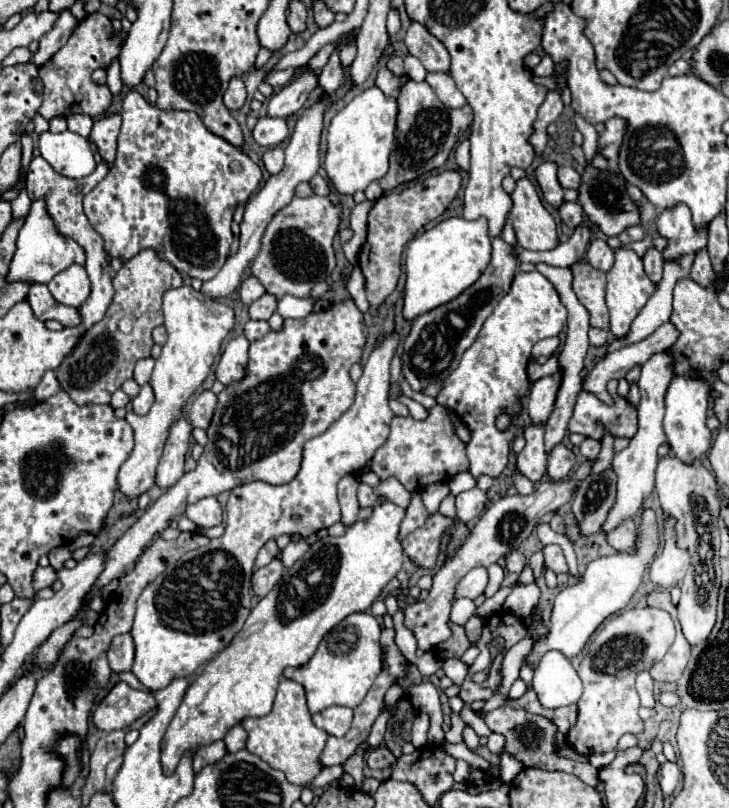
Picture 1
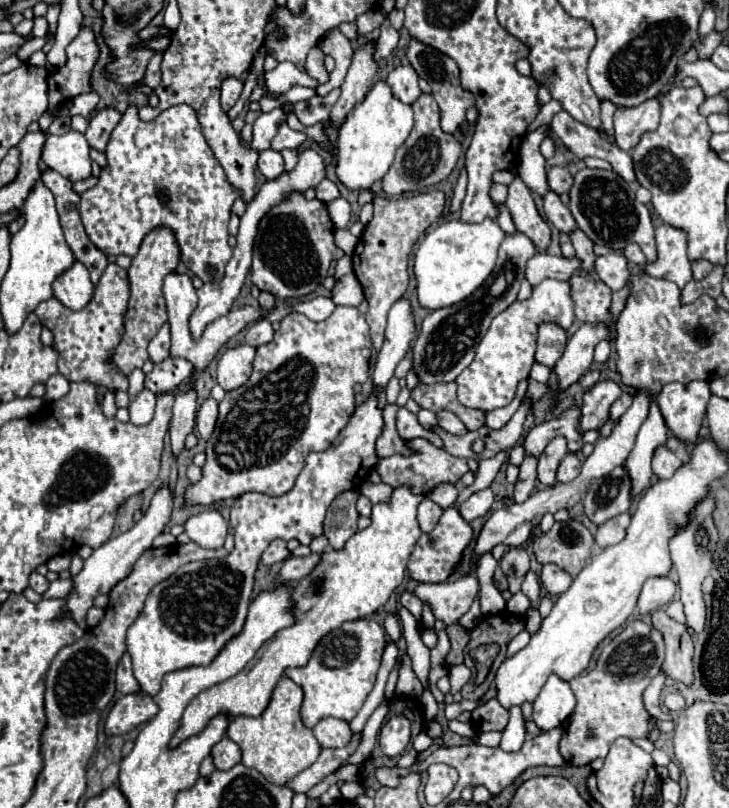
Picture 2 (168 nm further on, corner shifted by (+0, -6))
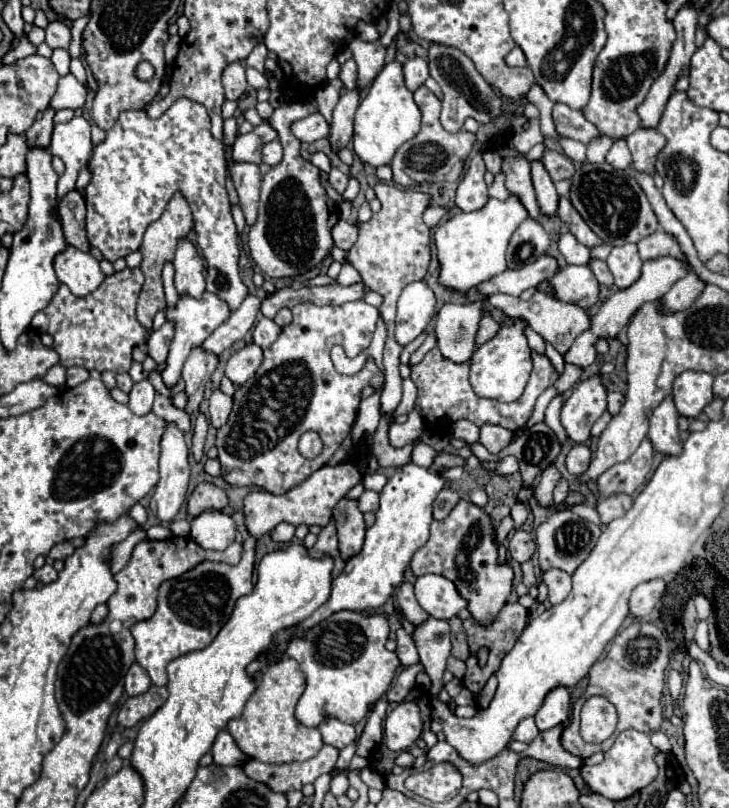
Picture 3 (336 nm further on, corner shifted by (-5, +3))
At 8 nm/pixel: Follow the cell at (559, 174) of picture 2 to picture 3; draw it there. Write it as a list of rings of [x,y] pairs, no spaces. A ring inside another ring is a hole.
[[[545,151],[543,157],[541,157],[541,163],[543,163],[543,167],[547,169],[547,173],[553,181],[571,179],[573,173],[575,173],[573,161],[567,155],[561,155],[557,151]]]

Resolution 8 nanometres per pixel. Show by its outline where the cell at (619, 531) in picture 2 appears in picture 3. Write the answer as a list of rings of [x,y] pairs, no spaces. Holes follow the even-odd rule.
[[[617,493],[613,497],[601,499],[599,505],[597,505],[597,511],[601,515],[603,525],[607,525],[609,521],[625,515],[631,509],[631,503],[633,503],[633,499],[629,495],[625,495],[625,493]]]

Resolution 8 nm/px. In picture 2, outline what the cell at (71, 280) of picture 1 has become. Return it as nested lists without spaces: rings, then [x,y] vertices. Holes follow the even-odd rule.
[[[76,262],[64,274],[56,278],[52,284],[54,296],[70,310],[82,310],[94,294],[94,284],[90,282],[90,274],[84,264]]]

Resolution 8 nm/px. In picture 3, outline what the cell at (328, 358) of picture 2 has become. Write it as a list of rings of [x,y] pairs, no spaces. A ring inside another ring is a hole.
[[[353,301],[339,307],[333,305],[319,307],[313,303],[299,303],[293,307],[293,321],[287,327],[283,327],[279,339],[269,349],[263,351],[265,359],[257,369],[257,373],[235,391],[229,421],[217,431],[215,445],[219,449],[223,479],[229,485],[233,487],[259,485],[269,493],[283,495],[289,489],[301,485],[301,481],[305,481],[309,473],[321,469],[321,465],[325,465],[333,457],[333,453],[347,439],[355,423],[363,387],[371,385],[373,389],[379,389],[385,377],[373,359],[367,359],[367,365],[351,377],[339,375],[333,367],[329,353],[333,345],[341,345],[345,349],[345,355],[359,355],[363,349],[369,347],[373,339],[377,317],[379,317],[377,307],[367,305],[365,301]],[[305,431],[317,431],[323,439],[323,453],[317,459],[305,459],[297,451],[297,441]]]

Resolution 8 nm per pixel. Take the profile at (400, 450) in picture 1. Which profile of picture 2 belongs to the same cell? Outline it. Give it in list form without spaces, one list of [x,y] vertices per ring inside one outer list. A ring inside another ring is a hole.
[[[426,438],[406,440],[406,446],[412,450],[410,456],[392,454],[392,456],[380,458],[378,464],[376,464],[376,472],[380,474],[382,482],[390,484],[392,488],[408,486],[412,490],[412,494],[428,494],[434,486],[444,484],[444,482],[452,482],[454,484],[468,472],[468,464],[466,464],[464,458],[456,458],[456,456],[448,454],[444,448],[434,446]]]

